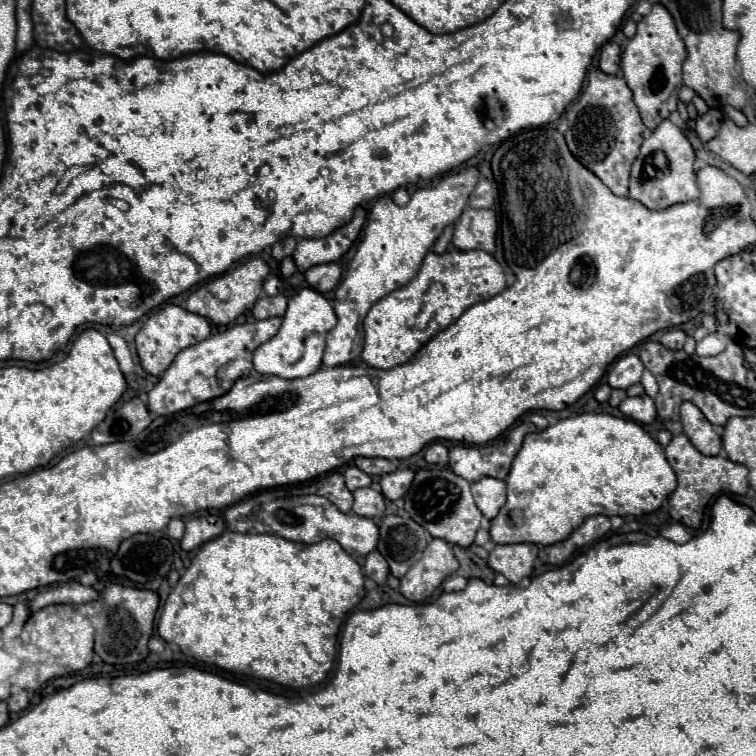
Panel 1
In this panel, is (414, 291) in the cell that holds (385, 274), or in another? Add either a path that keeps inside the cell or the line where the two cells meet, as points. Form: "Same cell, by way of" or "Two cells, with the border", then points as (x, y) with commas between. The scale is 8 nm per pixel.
Two cells, with the border (375, 300), (382, 299), (383, 296), (387, 295), (387, 292), (395, 291), (395, 288), (407, 285), (418, 274), (422, 264)

